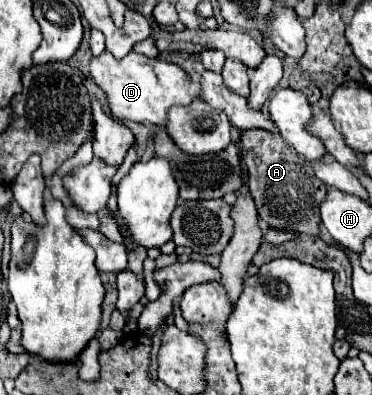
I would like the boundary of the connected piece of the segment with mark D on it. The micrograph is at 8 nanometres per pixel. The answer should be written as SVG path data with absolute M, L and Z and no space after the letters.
M103 52L91 60L91 76L107 94L111 112L119 120L131 120L139 124L165 126L171 106L187 106L201 94L199 84L193 82L177 64L161 58L147 58L137 52L129 52L121 60L109 52Z

